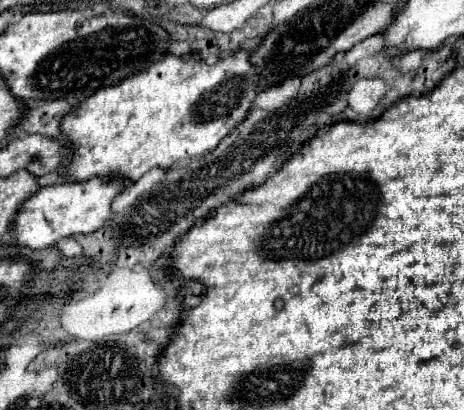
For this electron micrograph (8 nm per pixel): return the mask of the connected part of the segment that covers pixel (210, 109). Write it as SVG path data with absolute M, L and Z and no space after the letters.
M248 50L232 52L212 66L206 64L200 54L170 54L142 74L122 80L116 86L100 88L64 118L62 132L68 134L68 140L72 140L76 148L70 168L64 170L64 174L72 176L74 180L120 174L126 180L136 182L152 168L170 168L178 160L188 160L192 156L210 152L220 144L222 138L230 134L230 130L236 128L236 124L242 124L242 120L248 116L250 106L258 96L258 82L260 72L250 62Z

